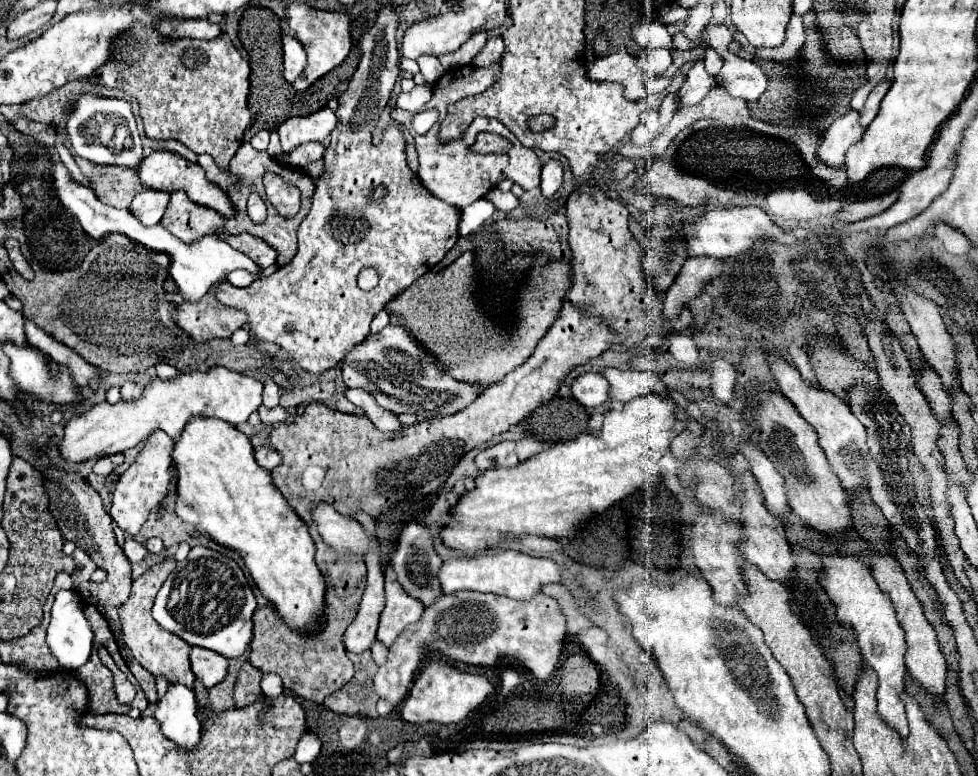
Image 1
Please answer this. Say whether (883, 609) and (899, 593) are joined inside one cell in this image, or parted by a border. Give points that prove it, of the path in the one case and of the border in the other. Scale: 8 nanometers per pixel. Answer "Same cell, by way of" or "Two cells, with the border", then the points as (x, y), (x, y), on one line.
Two cells, with the border (868, 563), (877, 584), (881, 587), (881, 590), (886, 592), (890, 601), (893, 602), (897, 620), (900, 627), (905, 631), (905, 660), (908, 675)

